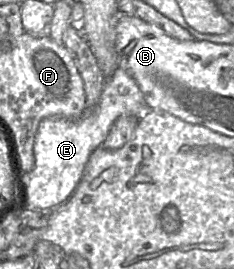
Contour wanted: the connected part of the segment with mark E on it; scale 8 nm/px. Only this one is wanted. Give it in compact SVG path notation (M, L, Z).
M122 68L105 80L98 104L79 119L45 118L38 127L34 143L35 165L30 173L25 173L28 211L53 210L64 204L77 188L91 154L102 147L113 123L123 115L140 116L147 108L142 91L137 82Z

